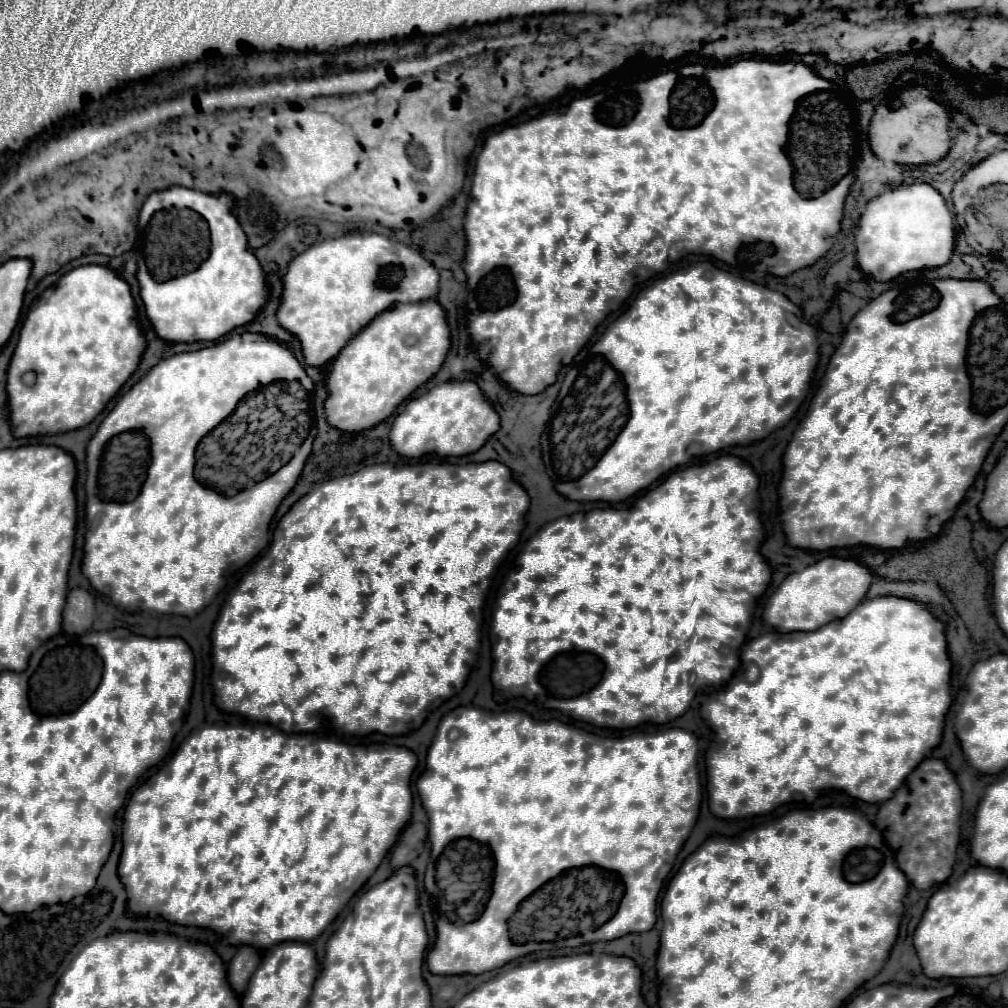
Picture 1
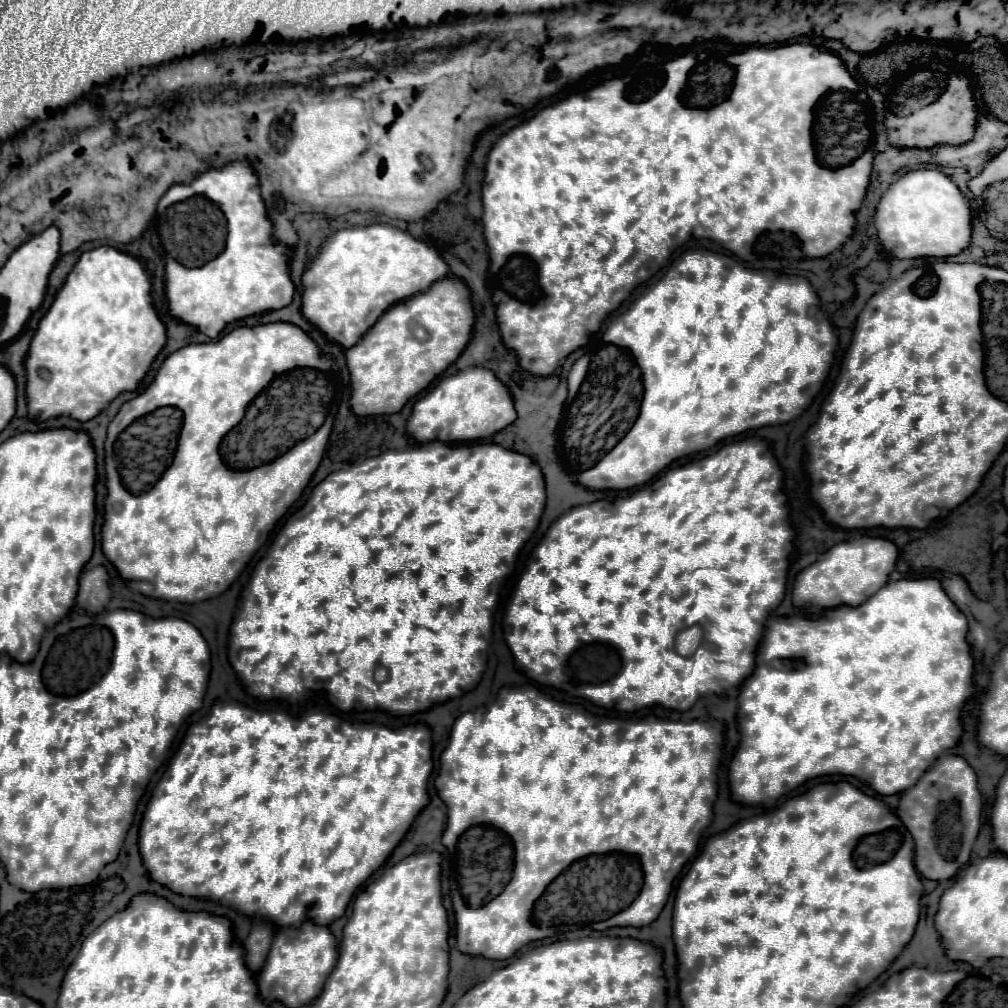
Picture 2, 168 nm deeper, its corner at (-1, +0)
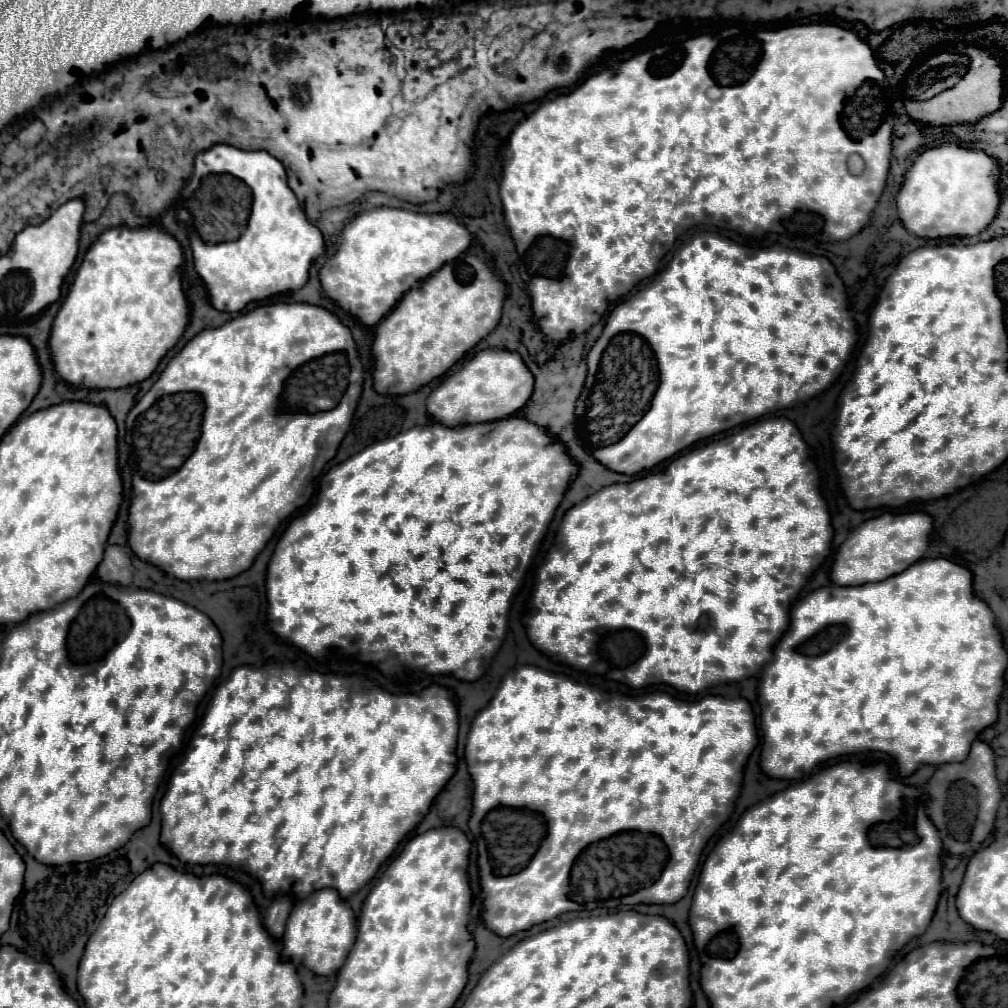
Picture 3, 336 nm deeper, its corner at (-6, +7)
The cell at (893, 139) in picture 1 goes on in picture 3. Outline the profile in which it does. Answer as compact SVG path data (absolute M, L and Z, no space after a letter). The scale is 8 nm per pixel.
M973 50L971 52L971 68L967 74L949 90L937 94L931 100L921 102L907 102L907 114L921 124L945 126L945 124L969 124L977 122L979 118L995 112L1003 104L1003 68L987 50Z

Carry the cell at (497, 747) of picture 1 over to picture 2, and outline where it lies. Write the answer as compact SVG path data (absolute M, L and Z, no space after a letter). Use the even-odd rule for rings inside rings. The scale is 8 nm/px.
M525 685L525 686L521 686L521 687L504 687L504 688L503 688L503 689L502 689L502 690L501 690L501 691L500 691L500 693L499 693L499 695L498 695L498 698L497 698L497 700L498 700L498 701L496 701L496 703L492 703L492 705L490 705L490 707L484 707L484 709L476 709L476 711L468 711L468 713L464 713L464 715L462 715L462 717L458 717L458 719L456 719L456 723L454 723L454 725L452 725L452 731L450 731L450 739L448 739L448 745L446 745L446 749L444 749L444 751L442 751L442 755L440 755L440 773L442 773L442 775L440 775L440 773L438 773L438 777L436 777L436 791L438 791L438 793L440 793L440 799L442 799L442 801L444 801L444 802L446 802L446 805L447 805L447 808L448 808L448 810L450 810L450 811L448 811L448 821L446 821L446 829L445 829L445 831L444 831L444 833L443 833L443 836L442 836L442 845L444 845L444 846L445 846L445 847L446 847L446 848L447 848L447 849L448 849L448 850L449 850L449 851L453 851L453 850L454 850L454 859L458 859L458 875L460 875L460 877L458 877L458 885L460 885L460 890L459 890L459 889L455 889L455 890L453 890L453 891L452 891L452 896L451 896L451 898L452 898L452 906L453 906L453 910L454 910L454 915L456 915L456 947L458 947L458 951L460 951L460 953L466 953L466 955L482 955L482 957L486 957L486 959L494 959L494 961L504 961L504 959L510 959L510 957L512 957L512 955L514 955L514 953L516 953L516 951L518 951L518 949L520 949L520 947L524 947L524 945L528 945L528 943L532 943L532 941L540 941L540 940L541 940L541 939L544 939L544 938L547 938L547 937L550 937L550 936L552 936L552 935L553 935L553 934L554 934L554 933L555 933L555 932L556 932L556 930L557 930L557 927L554 927L554 926L552 926L552 927L544 927L544 926L542 926L542 927L540 927L540 926L538 926L538 925L534 925L534 924L533 924L533 923L532 923L532 909L533 909L533 907L534 907L534 901L536 901L536 899L538 899L538 897L540 897L540 895L542 895L542 893L543 893L543 892L544 892L544 891L545 891L545 890L546 890L546 887L547 887L547 886L548 886L548 885L550 885L550 883L551 883L551 882L552 882L552 881L554 881L554 879L556 879L556 877L558 877L558 875L560 875L560 873L562 873L562 871L564 871L564 870L565 870L565 869L567 869L567 868L568 868L568 867L569 867L569 866L570 866L570 865L571 865L571 864L572 864L572 863L573 863L573 862L575 862L575 861L576 861L576 860L579 860L579 859L581 859L581 858L584 858L584 857L586 857L586 856L589 856L589 855L591 855L591 854L602 854L602 853L614 853L614 851L618 851L618 859L620 859L620 861L624 861L624 863L628 863L628 881L616 881L616 891L606 891L606 903L600 903L600 921L602 921L602 923L600 923L600 931L606 931L606 929L610 929L610 927L644 927L644 925L650 925L650 923L652 923L652 921L654 921L654 919L656 919L656 917L658 917L658 915L660 915L660 911L662 911L662 907L664 907L664 903L666 903L666 899L668 899L668 893L670 893L670 889L672 889L672 883L674 883L674 879L676 879L676 877L678 877L678 873L680 873L680 869L682 869L682 867L684 867L684 863L686 863L686 861L688 861L688 859L690 859L690 857L692 857L692 855L694 855L694 851L696 851L696 845L698 845L698 837L700 837L700 831L702 831L702 829L704 829L704 827L706 827L706 825L708 825L708 823L710 823L710 809L712 809L712 803L714 803L714 799L716 799L716 773L714 773L714 767L716 767L716 761L718 761L718 753L720 753L720 745L722 745L722 725L720 725L720 723L712 723L712 725L708 725L708 723L702 723L702 721L664 721L664 719L660 719L660 717L654 717L654 715L648 715L648 717L644 717L644 719L640 719L640 721L632 721L632 719L600 719L600 717L594 717L594 715L590 715L590 713L586 713L586 711L584 711L584 709L582 709L582 707L578 707L578 705L562 705L562 703L556 703L556 701L554 701L554 699L550 699L550 697L546 697L546 695L542 695L542 693L540 693L540 691L538 691L538 689L536 689L536 687L532 687L532 686L528 686L528 685ZM452 779L454 779L454 797L452 797L452 795L450 795L450 793L448 793L448 781L452 781ZM470 825L494 825L494 827L496 827L496 829L492 829L492 827L472 827L472 829L468 829L468 827L470 827ZM506 833L510 833L510 837L514 837L514 845L516 845L516 855L514 855L514 849L512 849L512 841L510 841L510 839L508 839L508 837L506 837Z

